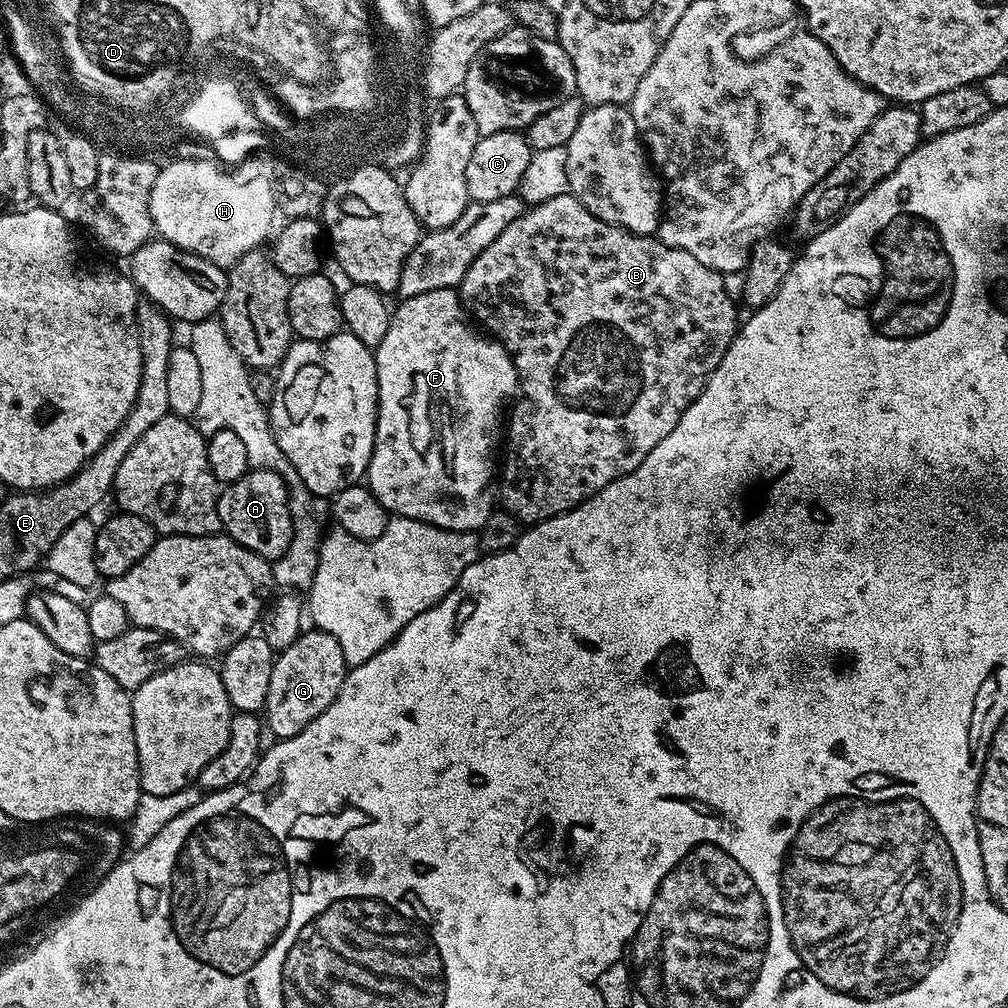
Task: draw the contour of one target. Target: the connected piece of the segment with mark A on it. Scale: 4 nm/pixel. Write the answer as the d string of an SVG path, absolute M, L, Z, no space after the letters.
M252 468L233 484L225 484L219 489L216 505L220 527L234 542L246 546L254 554L271 562L279 560L292 537L288 486L277 472L269 468Z

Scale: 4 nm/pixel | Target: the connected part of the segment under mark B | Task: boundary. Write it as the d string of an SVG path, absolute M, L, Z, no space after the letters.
M571 194L531 205L517 220L510 222L510 226L506 226L506 230L502 230L502 234L498 234L498 238L494 238L494 242L490 242L478 258L474 258L458 291L461 304L471 315L472 312L476 315L475 323L485 324L489 328L485 329L500 341L516 367L518 399L515 401L516 413L512 416L512 425L506 428L508 449L504 452L504 469L498 472L498 500L504 503L501 504L503 511L529 525L577 508L583 500L589 500L595 492L610 486L610 482L633 472L644 461L646 454L650 454L650 450L654 450L654 446L658 446L658 442L662 442L662 438L678 426L678 418L682 418L684 411L696 401L704 383L722 362L738 331L738 304L726 294L721 273L710 266L702 266L694 254L666 246L655 236L639 236L610 222L602 222L602 218L590 214L586 206L582 206Z

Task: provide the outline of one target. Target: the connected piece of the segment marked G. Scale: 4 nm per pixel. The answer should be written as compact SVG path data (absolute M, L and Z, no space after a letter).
M319 630L311 631L301 631L290 646L275 653L272 662L262 720L276 740L294 738L294 734L306 730L338 698L338 690L342 690L342 682L348 676L349 666L346 658L342 658L338 638Z

